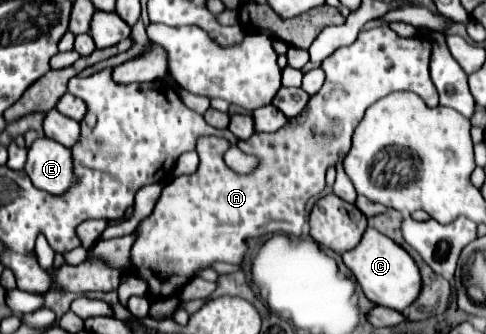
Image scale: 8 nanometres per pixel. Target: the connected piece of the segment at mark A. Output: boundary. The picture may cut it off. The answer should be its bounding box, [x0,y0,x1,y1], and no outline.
[50,24,438,300]

